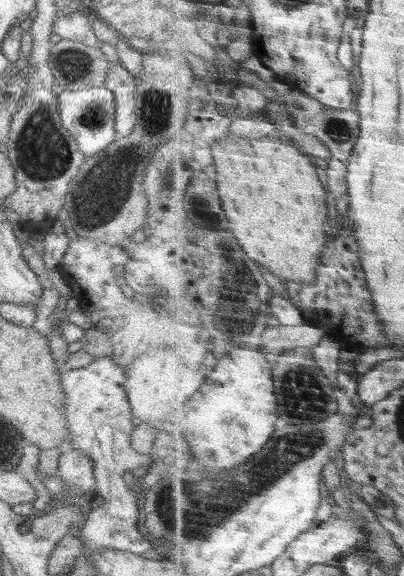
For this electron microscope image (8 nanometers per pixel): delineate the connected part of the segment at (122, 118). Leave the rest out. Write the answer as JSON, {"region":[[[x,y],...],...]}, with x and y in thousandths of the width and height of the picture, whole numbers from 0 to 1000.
{"region":[[[300,106],[272,108],[257,149],[282,163],[285,226],[300,238],[319,236],[337,214],[337,141],[327,127],[304,116]]]}

